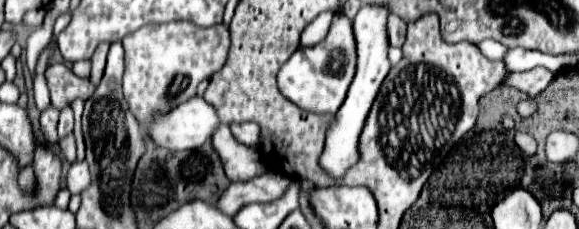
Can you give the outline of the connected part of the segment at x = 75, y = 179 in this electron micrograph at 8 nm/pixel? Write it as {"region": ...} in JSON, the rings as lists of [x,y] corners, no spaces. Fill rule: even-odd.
{"region":[[[72,163],[68,175],[66,175],[66,187],[70,189],[70,193],[80,193],[82,189],[86,189],[90,185],[90,171],[88,171],[88,163]]]}

